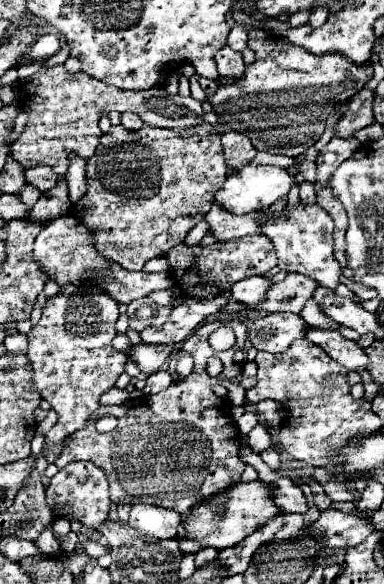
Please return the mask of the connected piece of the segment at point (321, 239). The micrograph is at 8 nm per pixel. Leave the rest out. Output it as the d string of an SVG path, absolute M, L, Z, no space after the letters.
M319 205L313 207L297 207L295 211L283 211L283 213L271 213L275 221L263 225L263 233L273 241L277 257L279 257L279 269L287 273L301 273L315 281L319 281L321 287L335 289L341 277L341 265L333 257L333 219L323 211Z

